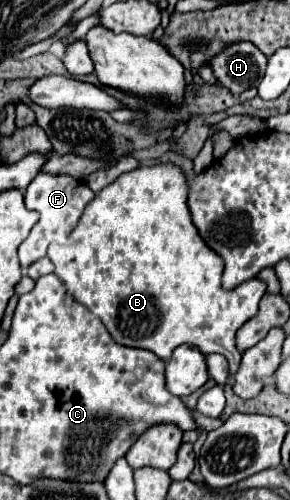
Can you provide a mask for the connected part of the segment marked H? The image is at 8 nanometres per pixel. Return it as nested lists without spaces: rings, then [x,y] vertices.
[[[230,44],[224,52],[212,58],[214,76],[234,96],[240,96],[248,88],[258,88],[266,72],[266,56],[254,44]]]

